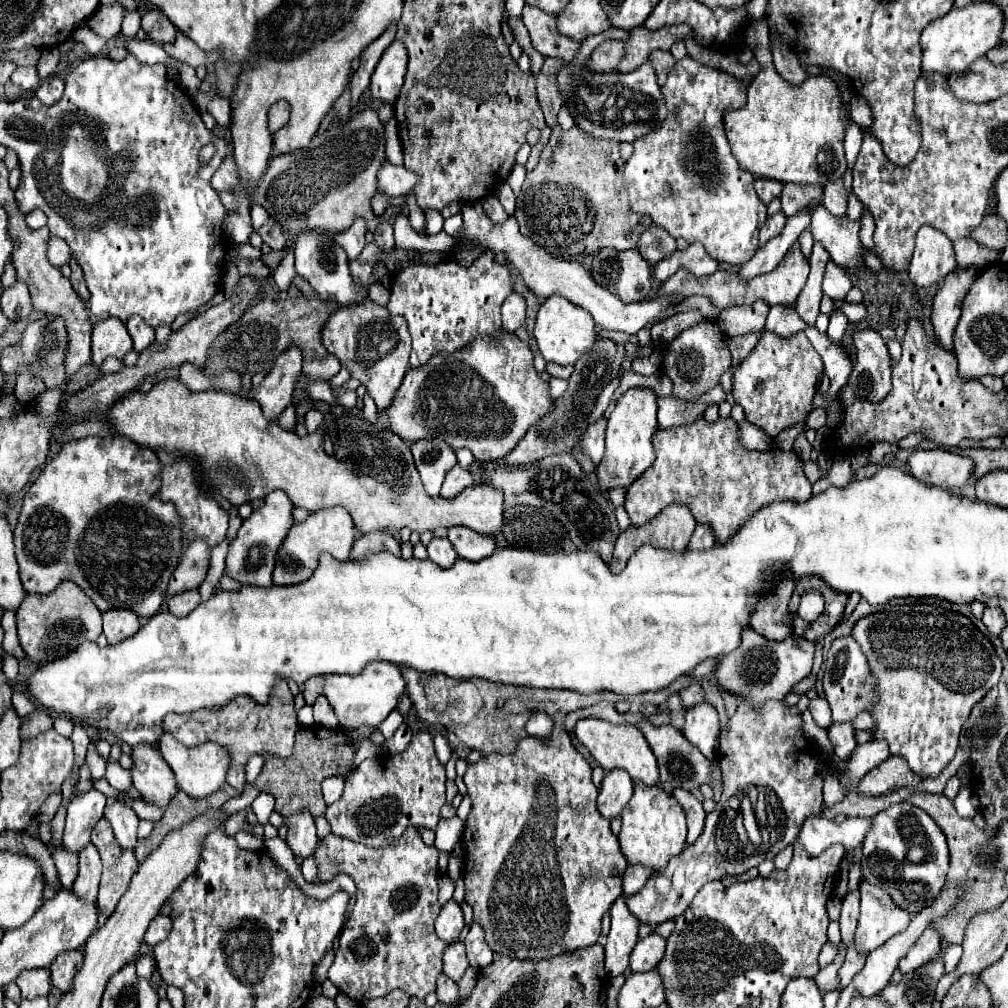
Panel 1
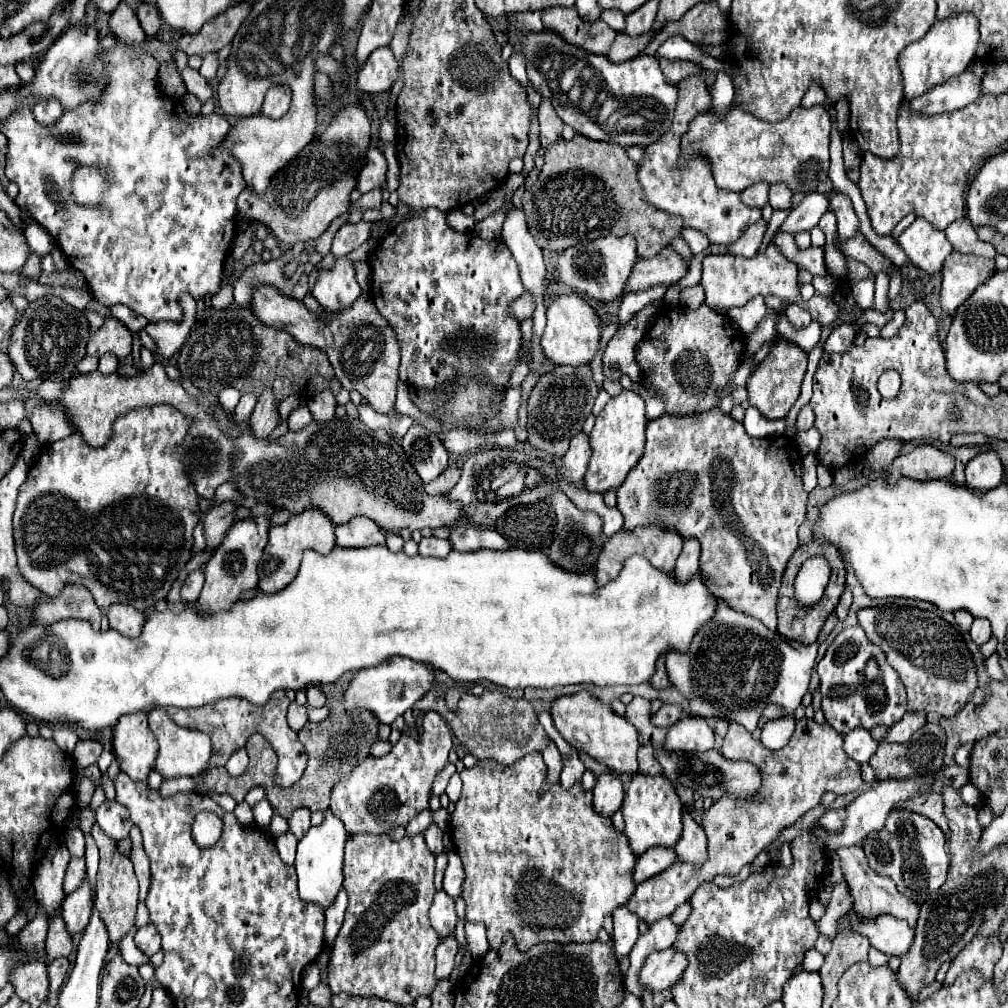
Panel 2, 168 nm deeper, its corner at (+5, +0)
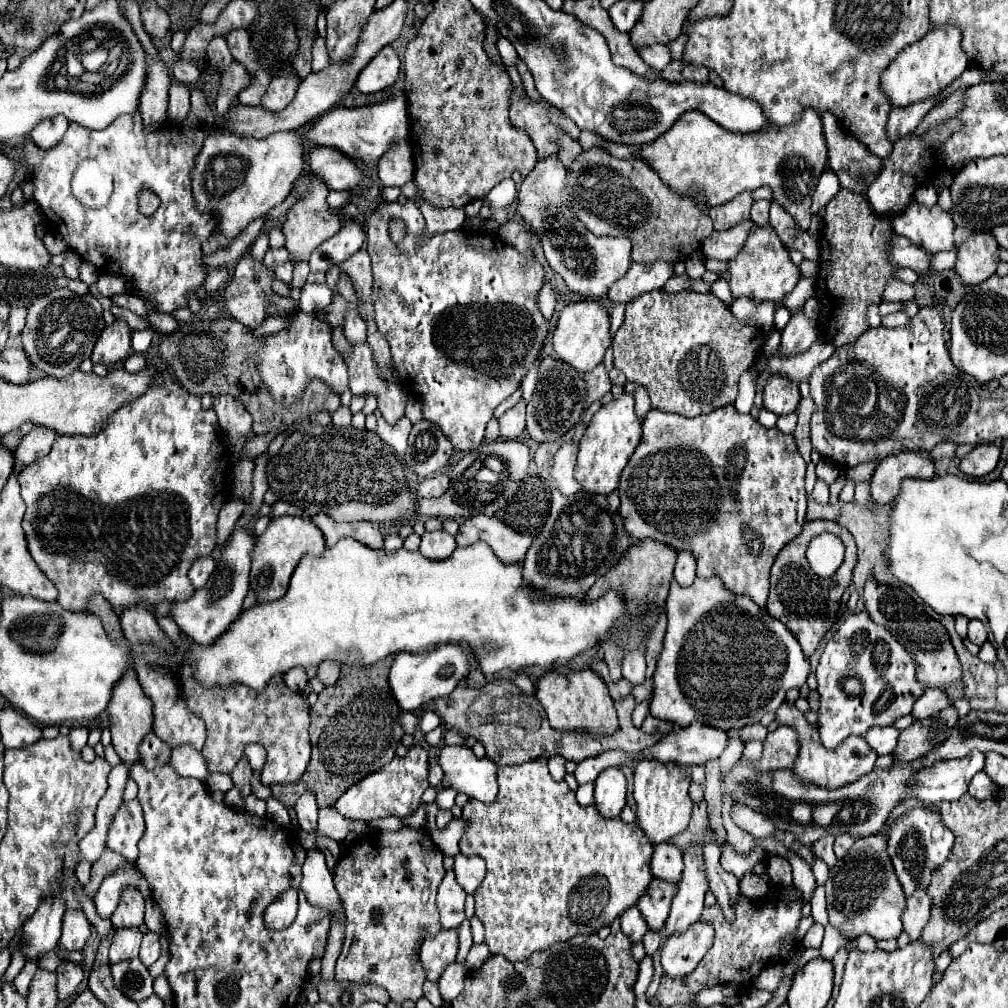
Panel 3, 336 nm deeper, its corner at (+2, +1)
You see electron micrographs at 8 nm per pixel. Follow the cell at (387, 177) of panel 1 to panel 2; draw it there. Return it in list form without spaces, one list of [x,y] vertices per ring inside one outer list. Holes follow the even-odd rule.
[[[371,147],[369,153],[367,153],[367,163],[361,169],[361,173],[359,173],[357,189],[361,193],[369,193],[369,191],[385,187],[385,181],[387,181],[387,161],[385,161],[385,155],[379,149]]]

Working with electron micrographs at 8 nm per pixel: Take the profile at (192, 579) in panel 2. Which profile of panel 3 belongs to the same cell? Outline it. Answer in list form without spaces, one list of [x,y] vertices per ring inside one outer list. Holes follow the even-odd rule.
[[[200,558],[200,560],[196,560],[192,564],[188,576],[190,576],[190,580],[192,580],[192,584],[196,588],[202,588],[208,582],[210,574],[214,572],[214,568],[216,568],[216,562],[212,558]]]

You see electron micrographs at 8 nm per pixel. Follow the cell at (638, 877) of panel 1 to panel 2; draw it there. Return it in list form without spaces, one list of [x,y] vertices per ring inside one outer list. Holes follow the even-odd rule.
[[[653,847],[649,851],[645,851],[643,855],[637,857],[637,865],[633,871],[633,881],[641,883],[657,873],[661,873],[663,869],[667,869],[673,861],[677,859],[673,849],[661,849],[661,847]]]

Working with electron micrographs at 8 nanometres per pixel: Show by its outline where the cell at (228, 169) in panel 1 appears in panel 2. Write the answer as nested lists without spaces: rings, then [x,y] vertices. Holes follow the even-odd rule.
[[[347,105],[323,135],[313,139],[289,165],[273,175],[263,195],[255,195],[245,187],[237,199],[237,213],[243,219],[265,223],[287,247],[317,239],[335,217],[349,211],[351,193],[357,189],[357,175],[365,165],[369,147],[371,125],[365,111],[357,105]]]

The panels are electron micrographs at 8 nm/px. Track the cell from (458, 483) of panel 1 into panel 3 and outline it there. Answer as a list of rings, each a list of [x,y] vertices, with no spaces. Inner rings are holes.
[[[436,474],[432,478],[426,478],[424,482],[420,482],[416,496],[418,498],[438,498],[448,490],[448,476],[446,474]]]

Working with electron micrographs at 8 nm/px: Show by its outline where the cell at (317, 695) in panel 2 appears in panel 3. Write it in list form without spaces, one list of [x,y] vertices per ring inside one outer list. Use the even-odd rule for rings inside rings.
[[[324,660],[324,664],[318,666],[318,676],[322,678],[324,686],[334,686],[340,676],[340,666],[332,664],[332,660]]]

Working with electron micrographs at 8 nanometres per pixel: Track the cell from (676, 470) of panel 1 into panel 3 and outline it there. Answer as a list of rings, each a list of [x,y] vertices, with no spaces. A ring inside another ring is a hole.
[[[728,404],[716,412],[696,416],[696,418],[686,418],[686,416],[676,416],[676,414],[668,414],[668,412],[660,412],[660,410],[650,410],[642,420],[642,440],[640,440],[638,448],[634,450],[634,454],[630,456],[626,468],[622,470],[622,476],[620,476],[618,492],[620,492],[622,504],[620,504],[618,512],[624,520],[624,526],[628,528],[628,532],[636,540],[650,538],[650,540],[658,540],[658,542],[668,544],[676,552],[680,552],[680,550],[692,552],[696,558],[696,574],[700,578],[710,578],[712,574],[718,574],[730,592],[746,594],[760,608],[764,608],[766,598],[768,598],[768,588],[770,588],[770,566],[776,560],[782,546],[786,546],[792,538],[796,538],[802,532],[802,524],[804,524],[804,516],[806,516],[804,472],[806,472],[806,462],[798,454],[794,434],[784,434],[778,428],[768,430],[758,420],[754,420],[750,414],[736,412],[736,408],[732,404]]]

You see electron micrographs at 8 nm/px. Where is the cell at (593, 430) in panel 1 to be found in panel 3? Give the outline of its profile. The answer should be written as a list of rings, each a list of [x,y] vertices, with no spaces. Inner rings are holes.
[[[566,442],[554,454],[554,460],[552,460],[552,478],[556,482],[556,488],[564,496],[572,496],[580,490],[580,484],[572,476],[574,466],[576,466],[576,452],[578,452],[578,446],[574,442]]]

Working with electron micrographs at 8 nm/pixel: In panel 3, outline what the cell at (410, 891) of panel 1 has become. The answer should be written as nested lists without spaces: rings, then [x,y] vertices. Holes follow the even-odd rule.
[[[402,828],[396,832],[378,832],[352,844],[334,868],[334,884],[346,908],[346,938],[336,962],[336,980],[378,984],[398,1004],[404,1000],[416,1002],[422,998],[422,984],[426,974],[422,966],[412,960],[412,952],[416,948],[420,930],[426,930],[426,934],[436,934],[442,928],[436,908],[436,892],[444,874],[446,870],[442,866],[442,852],[426,830]]]

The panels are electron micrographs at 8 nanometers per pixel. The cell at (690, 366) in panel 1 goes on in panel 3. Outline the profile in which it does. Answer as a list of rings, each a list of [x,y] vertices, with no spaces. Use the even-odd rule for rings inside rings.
[[[656,290],[626,304],[624,322],[612,340],[612,354],[614,366],[626,374],[628,382],[640,384],[648,390],[652,408],[694,418],[736,400],[738,380],[758,360],[762,344],[764,332],[760,332],[752,320],[736,320],[730,308],[716,296],[698,292],[666,294],[664,290]]]

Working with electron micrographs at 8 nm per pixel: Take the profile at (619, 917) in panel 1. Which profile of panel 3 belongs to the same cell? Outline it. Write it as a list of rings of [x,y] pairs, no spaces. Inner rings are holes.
[[[632,906],[620,918],[622,918],[622,932],[628,936],[628,940],[632,944],[642,942],[644,934],[648,932],[648,924],[646,924],[644,916],[640,914],[640,910],[636,906]]]

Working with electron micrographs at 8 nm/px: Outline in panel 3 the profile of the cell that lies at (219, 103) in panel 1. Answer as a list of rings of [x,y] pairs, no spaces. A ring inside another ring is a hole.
[[[176,60],[176,64],[172,66],[172,76],[174,76],[178,82],[194,84],[194,82],[200,78],[200,70],[198,70],[198,66],[192,64],[192,62]]]

